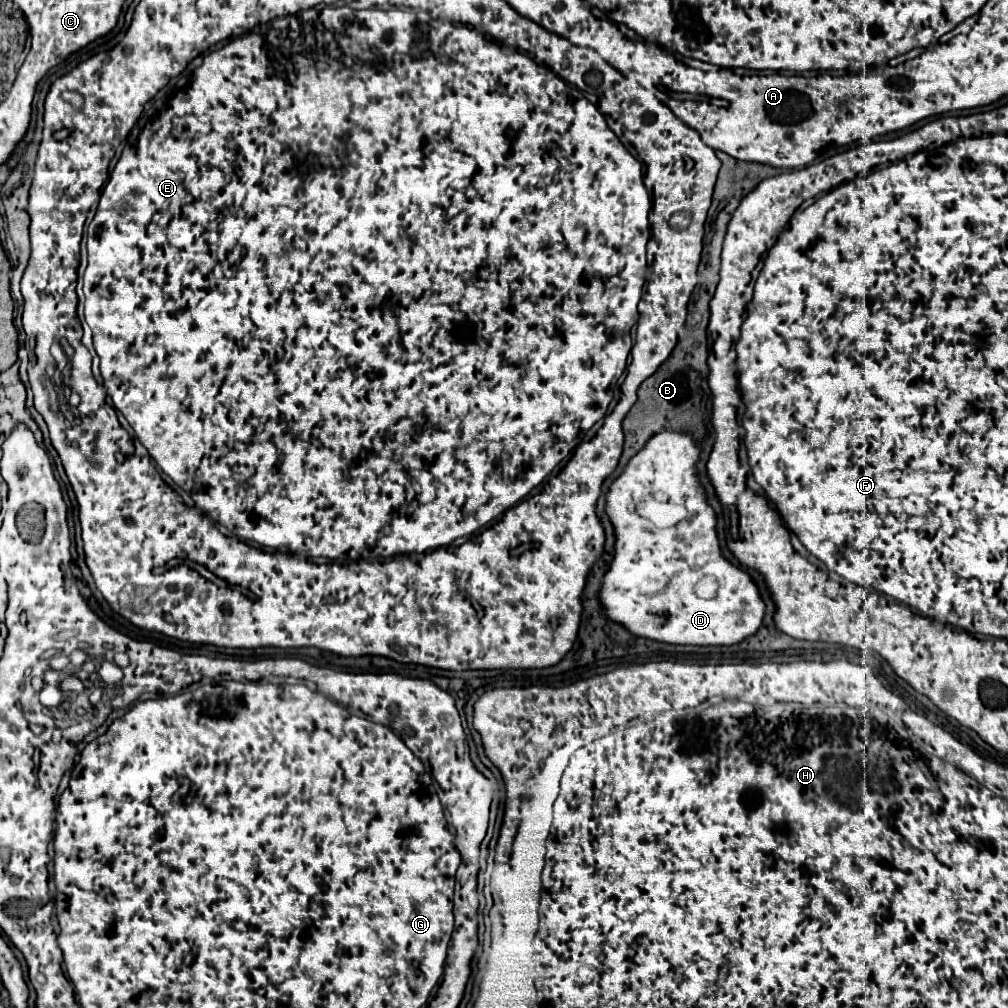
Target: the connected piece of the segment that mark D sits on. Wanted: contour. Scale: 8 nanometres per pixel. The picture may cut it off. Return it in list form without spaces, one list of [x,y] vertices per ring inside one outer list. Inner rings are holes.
[[[663,431],[653,435],[647,445],[629,461],[625,471],[611,483],[607,495],[607,513],[615,527],[617,543],[613,563],[603,577],[599,599],[605,607],[605,615],[625,625],[633,635],[681,645],[733,645],[759,629],[765,603],[749,573],[721,557],[715,533],[715,511],[709,507],[695,473],[697,459],[699,447],[689,435]],[[645,495],[651,495],[660,502],[683,505],[687,509],[687,517],[669,529],[655,527],[649,519],[637,513],[637,505]],[[699,579],[707,581],[707,589],[718,589],[717,595],[711,599],[697,597],[695,585]]]

